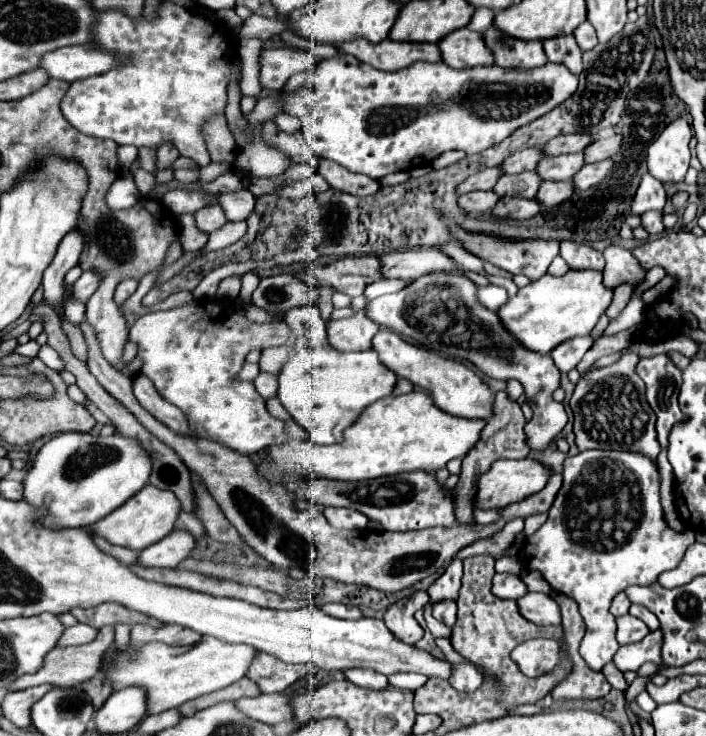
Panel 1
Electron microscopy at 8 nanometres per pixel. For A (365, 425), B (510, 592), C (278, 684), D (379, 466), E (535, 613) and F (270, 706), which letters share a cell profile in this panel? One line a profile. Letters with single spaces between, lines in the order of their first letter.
A D
B
C
E
F

